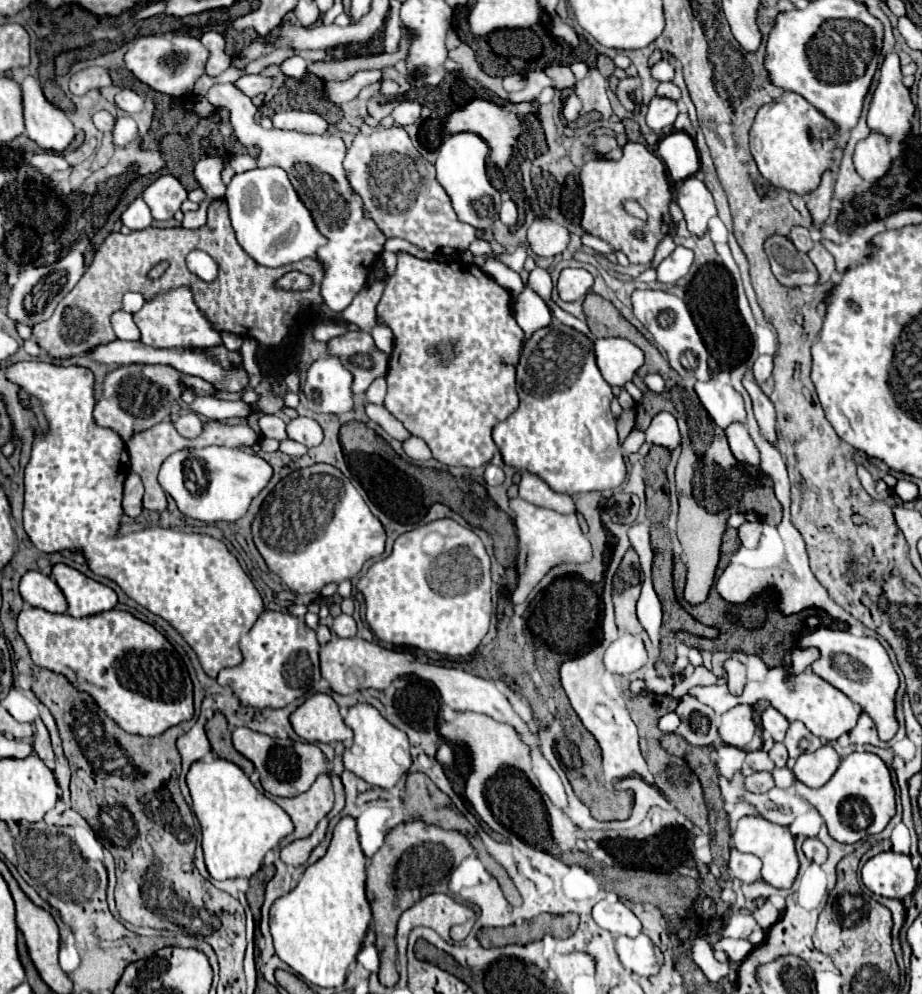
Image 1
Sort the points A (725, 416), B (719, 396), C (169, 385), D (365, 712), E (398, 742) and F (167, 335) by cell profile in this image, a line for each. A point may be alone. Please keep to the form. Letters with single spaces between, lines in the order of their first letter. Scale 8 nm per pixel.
A B
C
D E
F

